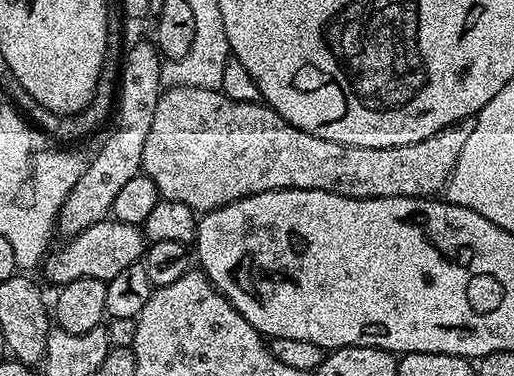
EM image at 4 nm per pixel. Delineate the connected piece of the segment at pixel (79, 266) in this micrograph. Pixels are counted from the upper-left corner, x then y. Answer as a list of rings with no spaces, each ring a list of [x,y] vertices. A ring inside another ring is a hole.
[[[108,217],[89,225],[81,233],[70,236],[59,248],[52,250],[42,260],[41,272],[54,285],[62,285],[78,279],[109,280],[117,277],[121,269],[129,269],[129,265],[140,262],[144,258],[145,236],[136,224],[122,223]]]

